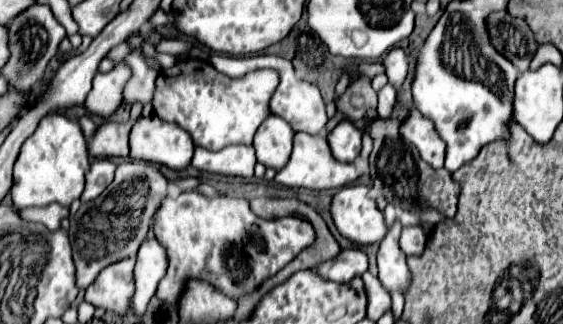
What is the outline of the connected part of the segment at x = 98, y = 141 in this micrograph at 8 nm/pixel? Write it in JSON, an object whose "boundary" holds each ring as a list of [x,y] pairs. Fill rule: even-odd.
{"boundary":[[[117,121],[101,123],[89,141],[91,157],[127,157],[129,131],[131,123],[117,123]]]}

